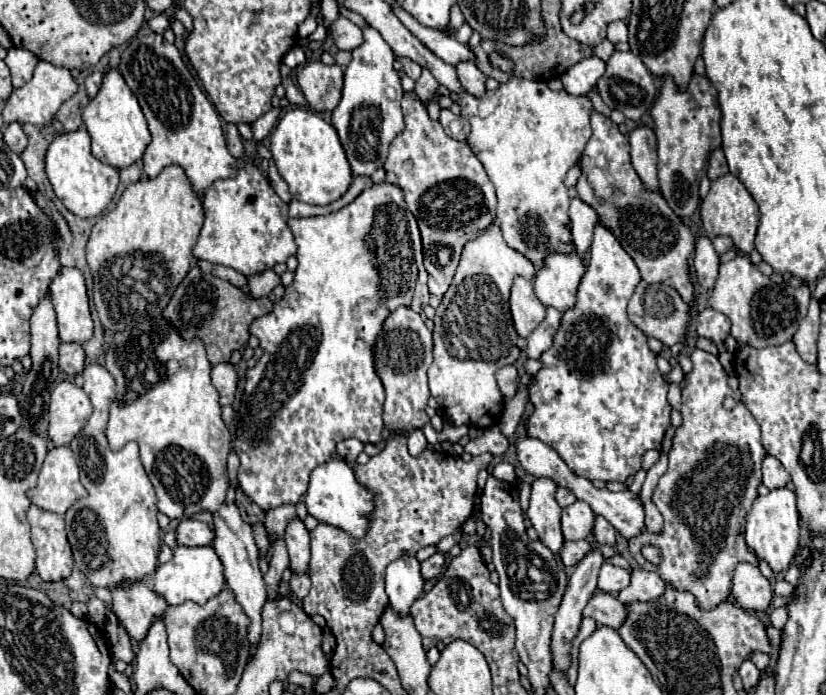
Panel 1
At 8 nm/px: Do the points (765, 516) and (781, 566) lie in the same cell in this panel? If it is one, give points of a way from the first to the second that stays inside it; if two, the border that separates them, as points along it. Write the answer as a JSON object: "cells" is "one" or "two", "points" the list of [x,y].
{"cells":"one","points":[[774,561]]}

